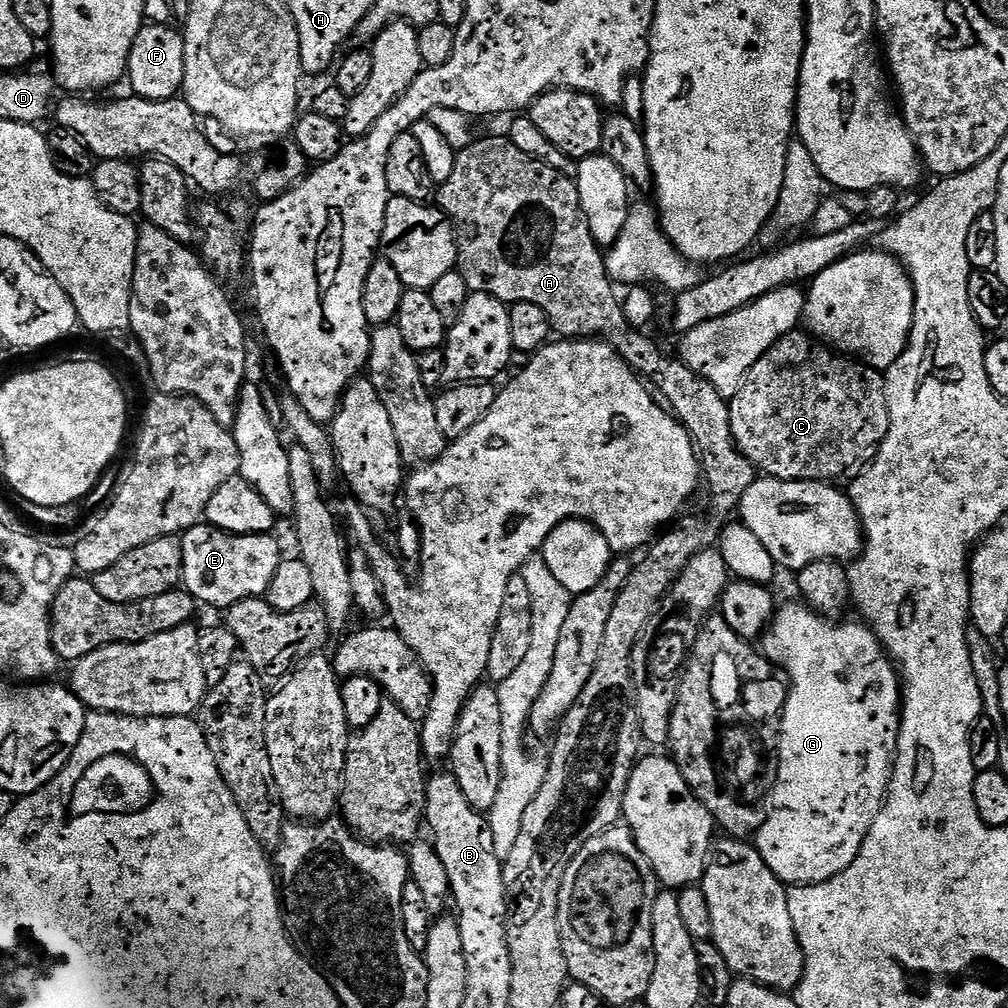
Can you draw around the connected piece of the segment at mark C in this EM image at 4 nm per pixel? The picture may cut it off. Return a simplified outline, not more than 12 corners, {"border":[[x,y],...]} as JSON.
{"border":[[790,330],[728,414],[773,480],[851,481],[885,373]]}

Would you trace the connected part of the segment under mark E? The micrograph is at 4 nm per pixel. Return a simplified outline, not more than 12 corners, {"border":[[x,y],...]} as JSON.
{"border":[[207,522],[183,533],[183,587],[227,610],[263,597],[282,553],[275,535]]}

